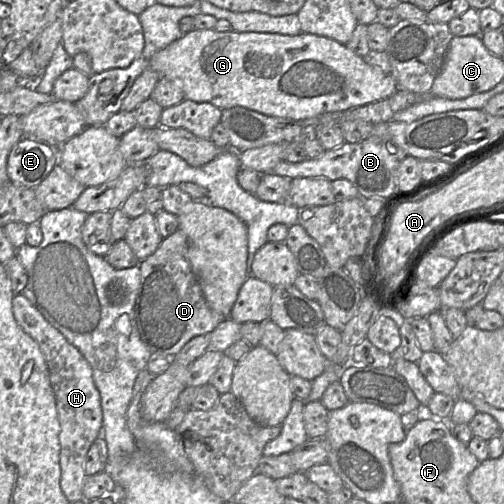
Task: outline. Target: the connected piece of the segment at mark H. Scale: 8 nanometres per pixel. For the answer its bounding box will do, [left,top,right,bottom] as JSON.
[12,293,102,503]

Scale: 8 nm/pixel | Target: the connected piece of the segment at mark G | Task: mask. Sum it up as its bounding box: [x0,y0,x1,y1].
[148,29,398,120]

